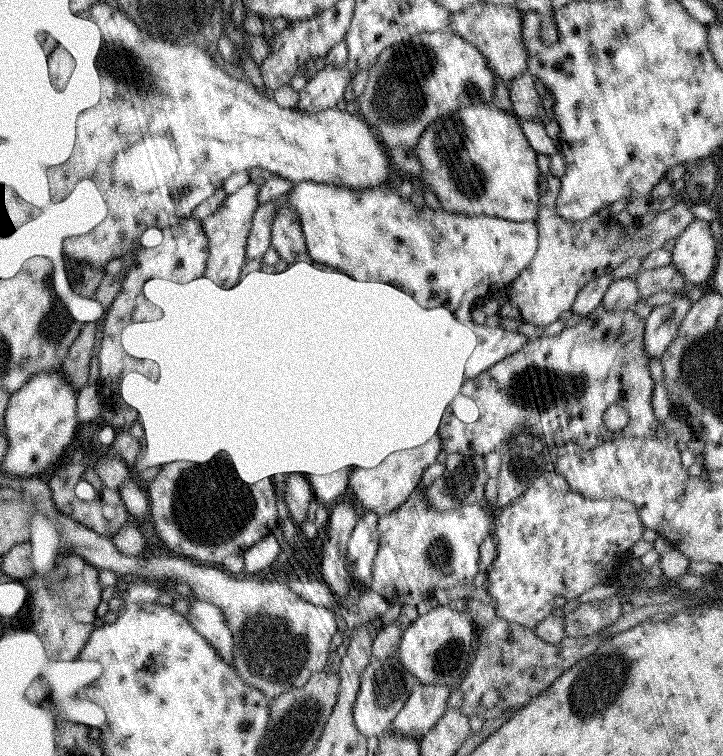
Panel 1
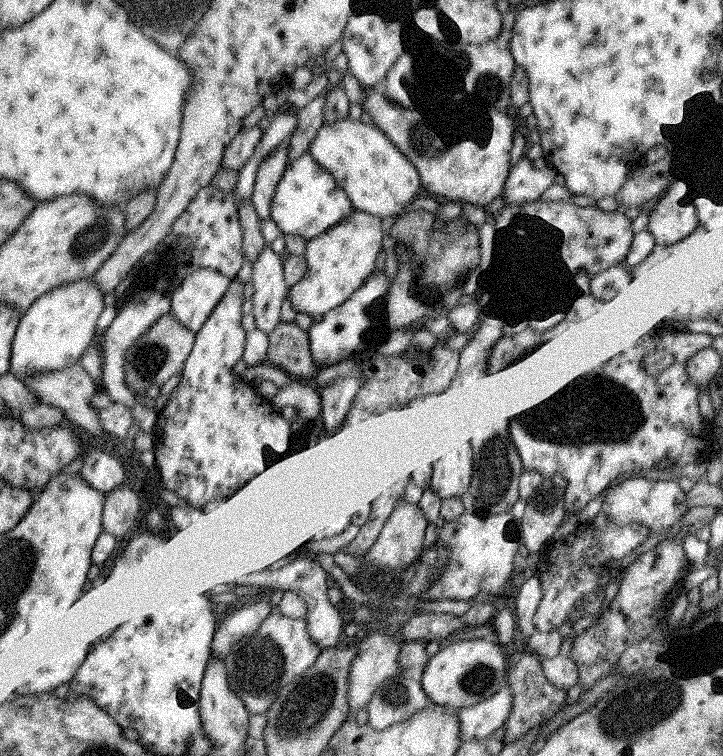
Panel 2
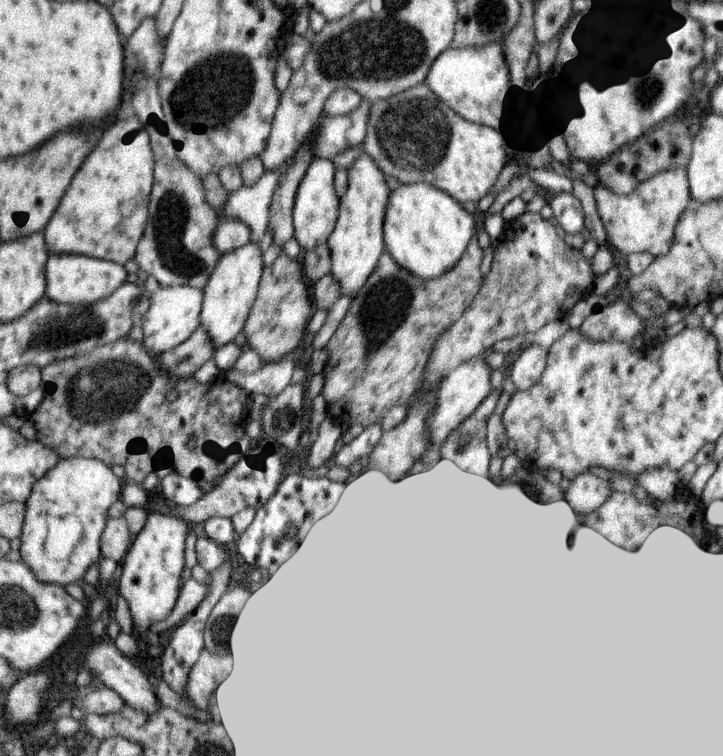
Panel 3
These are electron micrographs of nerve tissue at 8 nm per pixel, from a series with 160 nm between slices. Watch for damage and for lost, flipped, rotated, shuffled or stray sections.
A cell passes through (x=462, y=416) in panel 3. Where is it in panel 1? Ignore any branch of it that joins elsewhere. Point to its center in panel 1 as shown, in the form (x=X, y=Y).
(x=384, y=483)

